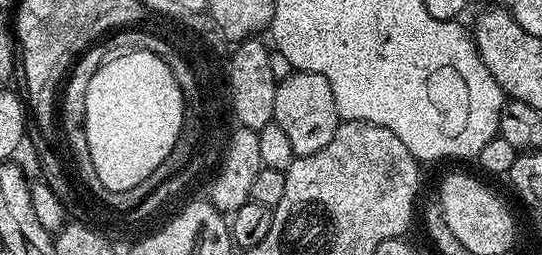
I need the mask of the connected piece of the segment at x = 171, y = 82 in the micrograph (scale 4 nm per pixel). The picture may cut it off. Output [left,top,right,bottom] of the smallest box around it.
[84,50,184,193]

